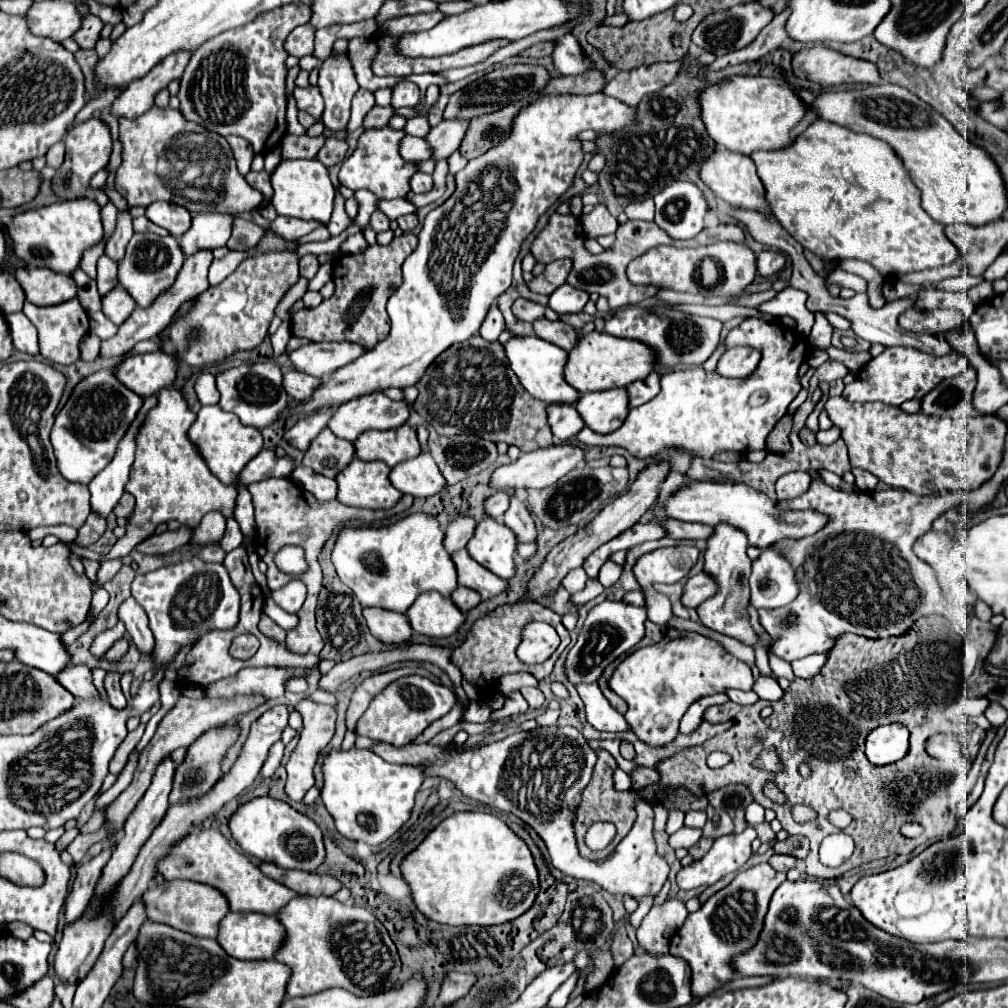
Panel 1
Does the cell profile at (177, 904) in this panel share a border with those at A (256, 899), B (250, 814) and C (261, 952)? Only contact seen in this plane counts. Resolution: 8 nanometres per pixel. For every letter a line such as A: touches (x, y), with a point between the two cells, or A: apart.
A: touches (206, 885)
B: apart
C: touches (218, 924)

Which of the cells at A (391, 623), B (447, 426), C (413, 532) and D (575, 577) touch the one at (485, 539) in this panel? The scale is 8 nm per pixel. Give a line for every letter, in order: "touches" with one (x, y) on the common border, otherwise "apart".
A: apart
B: apart
C: apart
D: apart

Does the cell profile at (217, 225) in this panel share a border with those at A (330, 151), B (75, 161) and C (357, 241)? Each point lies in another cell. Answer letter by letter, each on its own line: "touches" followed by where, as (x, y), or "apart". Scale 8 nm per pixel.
A: apart
B: apart
C: apart

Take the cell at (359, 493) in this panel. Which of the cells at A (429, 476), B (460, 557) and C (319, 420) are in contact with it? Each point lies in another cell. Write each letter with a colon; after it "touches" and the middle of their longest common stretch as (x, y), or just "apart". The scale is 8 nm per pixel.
A: touches (392, 483)
B: apart
C: apart

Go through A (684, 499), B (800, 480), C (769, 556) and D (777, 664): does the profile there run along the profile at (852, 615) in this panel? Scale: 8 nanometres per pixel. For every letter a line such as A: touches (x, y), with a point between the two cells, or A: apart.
A: touches (803, 509)
B: touches (799, 495)
C: touches (797, 580)
D: touches (779, 657)

